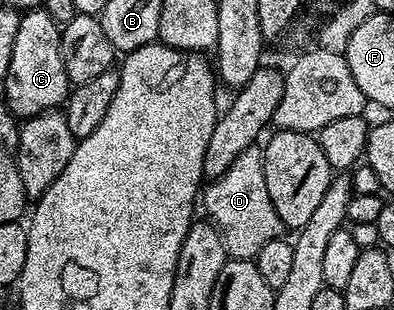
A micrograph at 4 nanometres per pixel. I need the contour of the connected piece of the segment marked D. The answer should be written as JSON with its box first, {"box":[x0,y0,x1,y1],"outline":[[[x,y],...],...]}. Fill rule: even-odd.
{"box":[201,151,285,261],"outline":[[[248,151],[233,159],[233,167],[202,190],[201,205],[207,208],[206,216],[223,236],[228,258],[236,261],[252,260],[265,243],[284,236],[285,227],[273,207],[273,199],[269,199],[269,187],[265,187],[263,159],[258,152]]]}

